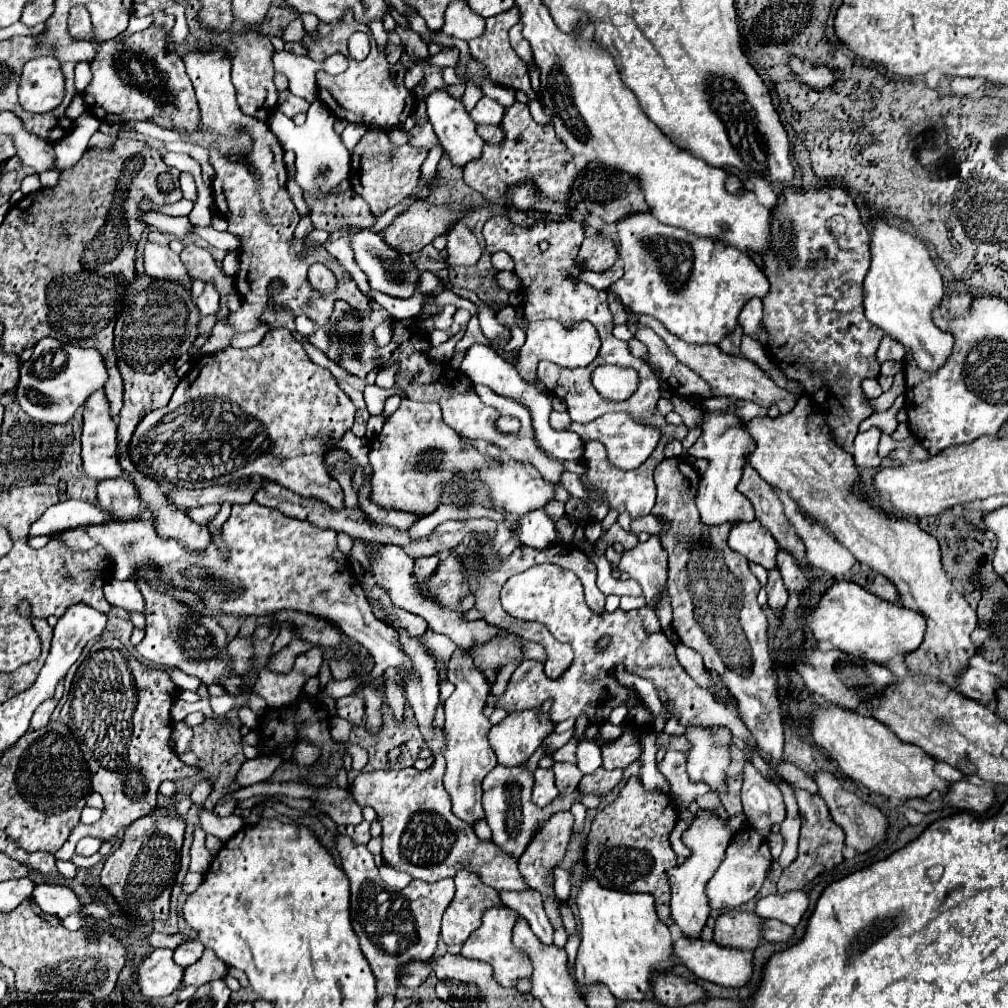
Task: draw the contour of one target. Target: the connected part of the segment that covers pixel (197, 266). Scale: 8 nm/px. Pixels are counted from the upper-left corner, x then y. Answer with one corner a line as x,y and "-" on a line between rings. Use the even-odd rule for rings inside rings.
189,243
181,251
181,261
187,267
191,277
199,277
203,281
213,281
217,285
217,289
221,293
221,317
229,315
229,309
225,307
225,297
235,291
233,289
233,279
223,275
223,271
215,265
211,253
193,245
193,243

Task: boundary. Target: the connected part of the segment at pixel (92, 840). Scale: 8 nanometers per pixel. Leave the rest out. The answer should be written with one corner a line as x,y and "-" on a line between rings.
83,837
83,839
77,843
77,853
87,857
87,855
97,853
99,847
101,847
101,841
99,841
97,837

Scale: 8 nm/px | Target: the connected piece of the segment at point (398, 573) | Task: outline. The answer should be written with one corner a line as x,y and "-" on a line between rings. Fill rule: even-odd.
371,545
371,547
373,547
371,553
373,553
375,559
371,563
369,573
373,575
375,585
381,587
385,593
389,593
395,607
423,617
427,621
429,629
433,629
435,633
447,635
461,649
471,649
471,647
477,647
477,645
485,645
501,633
501,631
497,631
499,627
489,625
487,621
467,621
461,611
449,609
441,603
437,603
435,599
431,599
429,593
423,589
423,583
413,577
415,561
409,555
405,555
405,551
401,551
399,547
393,547
393,545

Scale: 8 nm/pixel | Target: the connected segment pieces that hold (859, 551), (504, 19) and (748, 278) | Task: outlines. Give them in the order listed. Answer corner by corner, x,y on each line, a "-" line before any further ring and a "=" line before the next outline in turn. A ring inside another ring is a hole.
805,395
799,397
791,413
779,415
777,419
757,417
747,423
747,431
751,431
757,443
757,449
747,459
749,465
753,465
767,483
787,491
809,517
815,517
817,523
825,523
833,537
847,547
855,559
893,579
901,595
901,605
925,617
925,639
917,651
907,655
907,667
913,673
955,687
955,677
967,669
969,659
979,651
979,645
971,641
971,633
977,627
977,613
965,595
943,575
937,539
919,529
915,521
889,517
861,499
855,489
859,471
853,465
853,457
829,439
829,427
823,415
811,409
811,401
=
511,7
509,11
505,13
499,13
499,15
493,15
493,17
487,17
485,19
485,31
481,37
477,39
469,39
467,45
473,53
473,59
477,59
485,69
487,69
487,75
499,83
499,85
505,85
505,87
511,87
511,89
521,89
529,95
529,99
537,99
535,91
531,89
531,83
529,83
529,69
527,69
527,63
523,63
521,59
517,59
515,51
511,49
509,45
509,29
519,21
519,11
517,7
-
499,25
499,27
497,27
-
491,43
491,45
489,45
=
651,213
629,215
629,219
621,219
621,223
617,223
617,233
619,233
619,241
621,241
621,251
619,251
619,255
621,255
621,261
623,261
623,265
625,265
625,275
623,275
617,283
611,285
611,291
621,299
621,303
625,305
625,309
633,313
633,315
629,315
629,319
627,319
629,323
637,323
637,321
635,321
637,315
653,315
653,317
657,317
673,335
677,335
677,337
681,337
681,339
685,339
685,341
689,341
689,343
719,343
721,337
729,335
729,331
733,331
733,327
737,327
737,315
739,315
739,311
743,309
743,305
745,305
749,299
753,299
753,297
757,297
757,295
765,295
765,293
769,291
769,281
765,279
763,271
753,263
753,259
751,259
747,253
739,251
737,247
733,247
733,245
729,245
729,243
713,241
713,239
709,239
709,237
699,237
699,235
689,233
689,231
685,231
685,229
677,229
677,227
663,225
663,223
659,223
657,219
653,219
-
677,257
683,259
683,261
681,261
679,267
675,269
675,259
677,259

